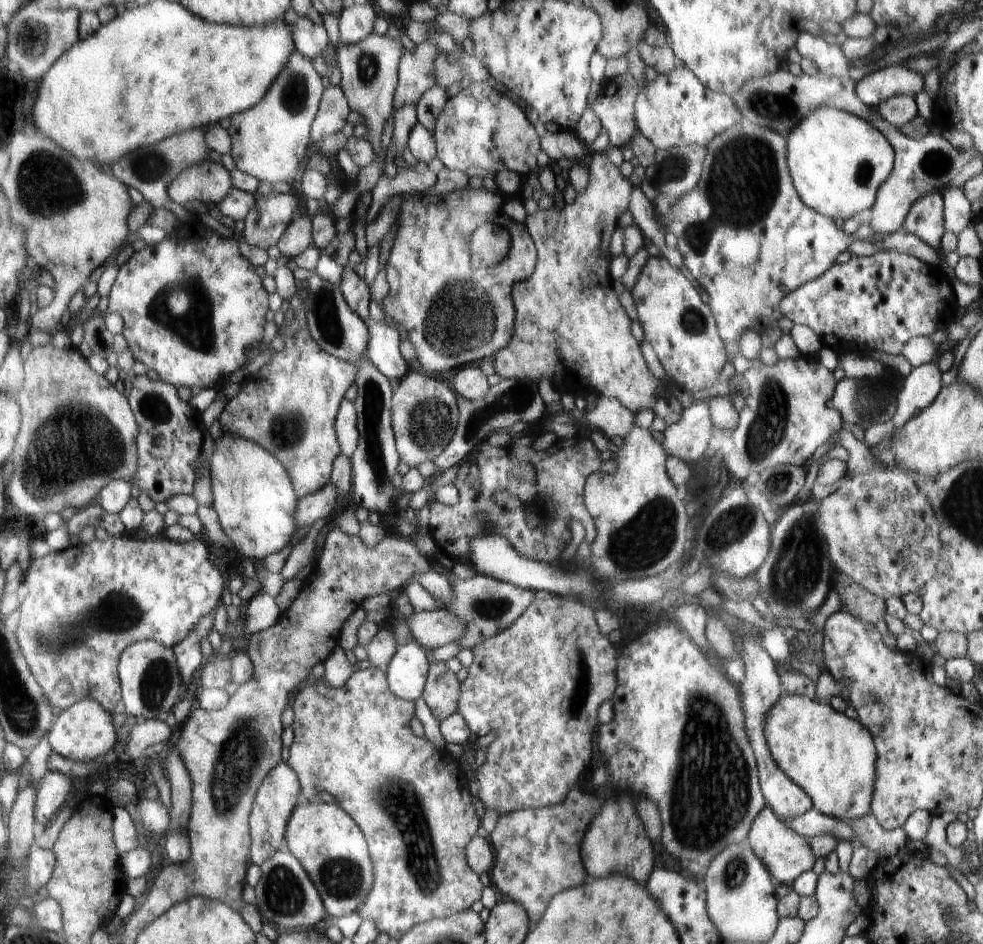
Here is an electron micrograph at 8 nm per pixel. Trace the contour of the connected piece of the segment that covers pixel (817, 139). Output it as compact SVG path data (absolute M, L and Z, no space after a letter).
M820 106L817 110L810 110L809 117L804 118L784 135L793 186L806 206L819 214L826 214L827 218L840 218L840 221L852 217L858 219L861 212L873 209L878 190L893 173L896 152L886 136L869 123L868 119L837 110L832 106Z

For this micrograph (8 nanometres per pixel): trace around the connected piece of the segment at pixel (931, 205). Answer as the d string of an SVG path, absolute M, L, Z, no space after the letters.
M940 192L920 196L910 206L910 212L906 214L902 226L909 234L918 236L940 252L946 232L944 196Z

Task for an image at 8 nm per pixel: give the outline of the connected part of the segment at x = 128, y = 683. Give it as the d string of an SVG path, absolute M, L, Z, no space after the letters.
M146 640L131 645L122 656L119 670L123 702L131 720L144 718L166 721L186 694L186 680L182 676L177 652L162 642Z

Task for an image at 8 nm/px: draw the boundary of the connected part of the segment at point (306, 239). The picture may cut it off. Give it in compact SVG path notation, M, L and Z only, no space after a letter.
M297 214L278 240L277 246L281 255L292 259L304 252L312 244L312 228L308 216Z

